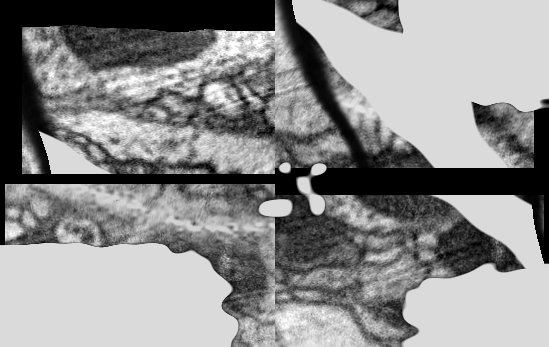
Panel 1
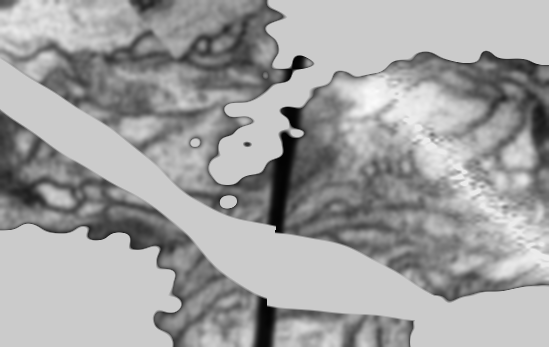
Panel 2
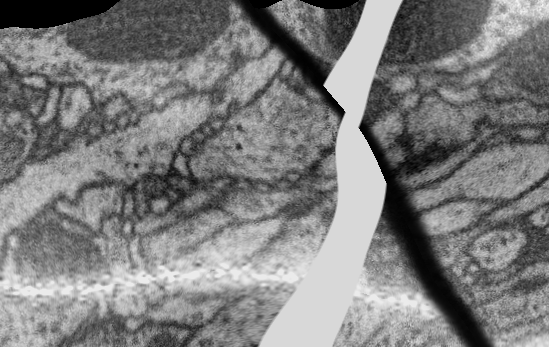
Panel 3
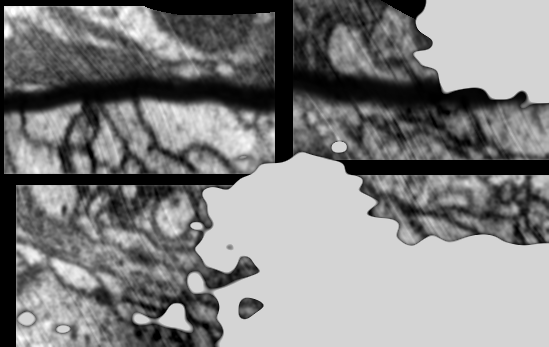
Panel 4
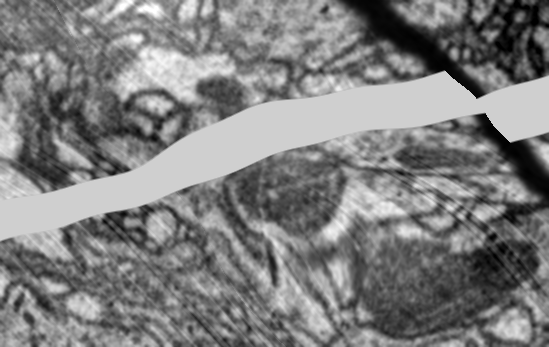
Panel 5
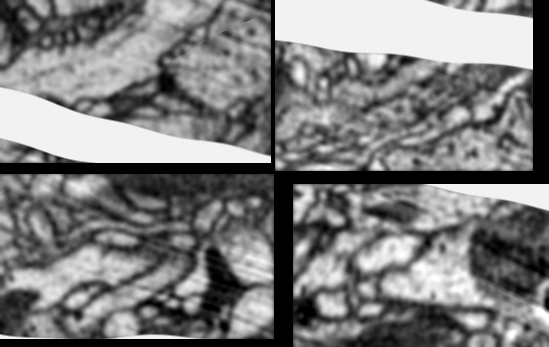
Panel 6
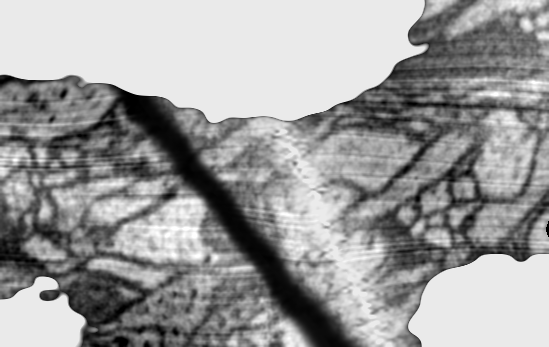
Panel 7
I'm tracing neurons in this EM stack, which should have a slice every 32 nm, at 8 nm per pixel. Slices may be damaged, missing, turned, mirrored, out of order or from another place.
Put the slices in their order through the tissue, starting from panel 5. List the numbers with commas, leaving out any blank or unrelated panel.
5, 6, 2, 4, 7, 3, 1

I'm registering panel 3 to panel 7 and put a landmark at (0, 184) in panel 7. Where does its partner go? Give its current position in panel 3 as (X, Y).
(97, 238)

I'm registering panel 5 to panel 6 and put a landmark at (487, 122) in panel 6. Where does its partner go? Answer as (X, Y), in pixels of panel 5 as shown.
(52, 316)

